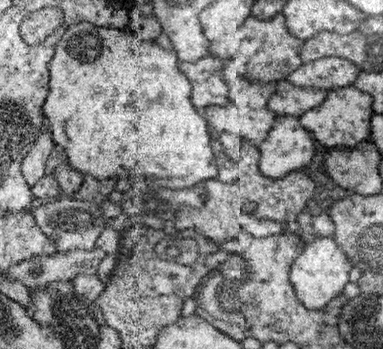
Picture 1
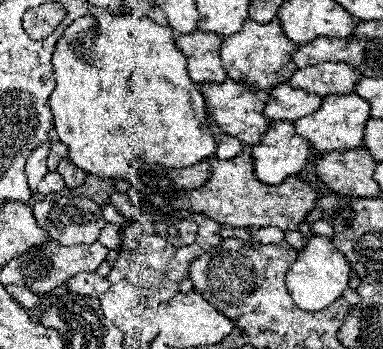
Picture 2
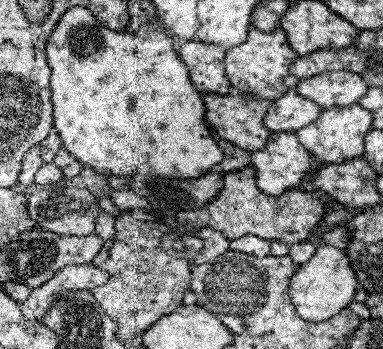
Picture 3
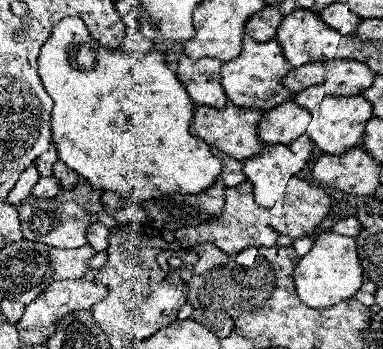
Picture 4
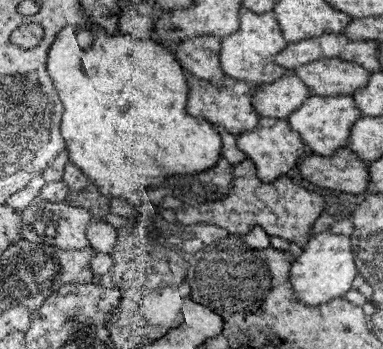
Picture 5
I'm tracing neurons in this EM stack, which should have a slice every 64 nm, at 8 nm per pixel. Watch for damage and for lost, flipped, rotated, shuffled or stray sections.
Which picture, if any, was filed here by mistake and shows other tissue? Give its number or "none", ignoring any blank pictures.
none

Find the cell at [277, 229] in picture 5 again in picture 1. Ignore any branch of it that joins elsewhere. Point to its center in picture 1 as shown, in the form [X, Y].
[231, 209]

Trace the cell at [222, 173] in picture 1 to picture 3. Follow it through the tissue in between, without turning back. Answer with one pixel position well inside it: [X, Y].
[236, 158]

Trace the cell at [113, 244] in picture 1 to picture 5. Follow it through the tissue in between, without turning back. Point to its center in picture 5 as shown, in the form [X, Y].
[101, 237]

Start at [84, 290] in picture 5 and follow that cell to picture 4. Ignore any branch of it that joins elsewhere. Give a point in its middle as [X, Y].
[62, 299]

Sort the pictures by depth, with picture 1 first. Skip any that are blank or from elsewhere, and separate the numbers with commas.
1, 2, 3, 4, 5

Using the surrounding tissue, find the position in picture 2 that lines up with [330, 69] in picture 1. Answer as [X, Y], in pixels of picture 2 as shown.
[327, 73]

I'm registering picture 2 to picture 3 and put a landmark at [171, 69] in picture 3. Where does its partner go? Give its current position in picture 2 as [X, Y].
[168, 59]

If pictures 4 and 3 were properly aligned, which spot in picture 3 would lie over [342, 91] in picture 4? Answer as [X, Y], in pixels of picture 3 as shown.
[338, 103]

